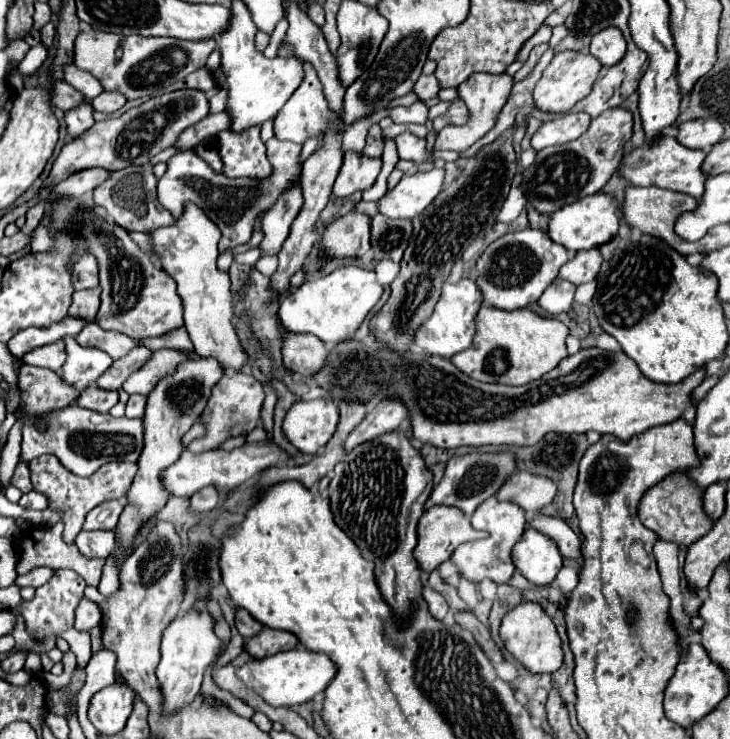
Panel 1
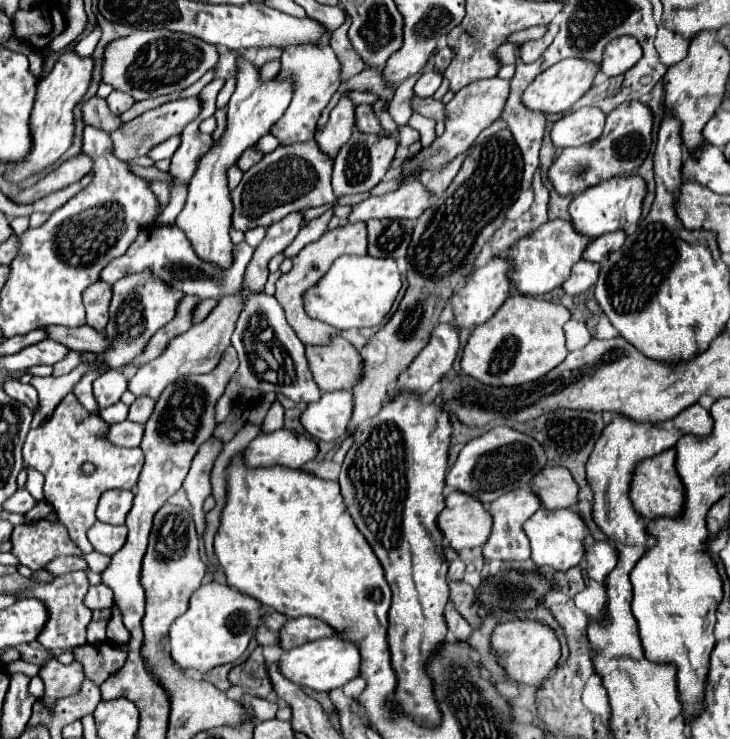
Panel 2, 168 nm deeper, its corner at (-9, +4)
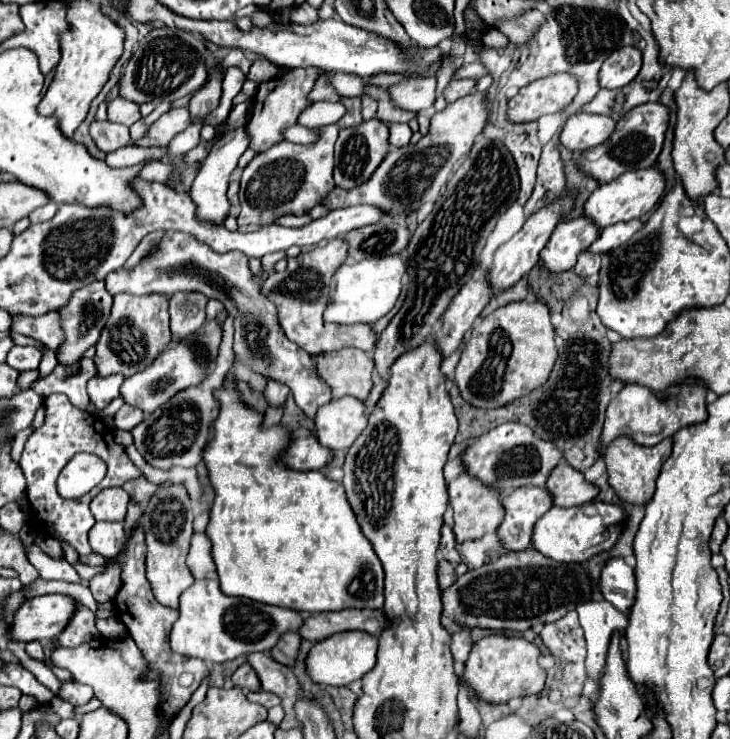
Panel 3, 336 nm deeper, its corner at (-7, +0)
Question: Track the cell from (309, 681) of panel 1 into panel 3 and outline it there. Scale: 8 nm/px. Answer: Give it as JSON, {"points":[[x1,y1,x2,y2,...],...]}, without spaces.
{"points":[[341,631,335,635,329,635,327,639,319,641,307,657,307,671,315,683,323,685,349,685,357,679,361,679,365,673,369,673,375,667,377,657,377,637,365,631]]}

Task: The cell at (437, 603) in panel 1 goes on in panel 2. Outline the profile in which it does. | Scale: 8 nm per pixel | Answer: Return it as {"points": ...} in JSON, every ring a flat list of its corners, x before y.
{"points":[[447,609,445,611,445,621,449,631,459,639,459,641,467,641,467,637,471,635,471,625,455,611,455,609]]}

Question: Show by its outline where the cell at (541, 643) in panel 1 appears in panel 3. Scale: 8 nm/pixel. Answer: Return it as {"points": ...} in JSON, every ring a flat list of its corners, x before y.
{"points":[[491,635,473,645,469,659,465,663,463,681,473,689,477,699,487,703,507,703,511,697,535,695,545,685,545,669,537,665,539,649,519,637]]}

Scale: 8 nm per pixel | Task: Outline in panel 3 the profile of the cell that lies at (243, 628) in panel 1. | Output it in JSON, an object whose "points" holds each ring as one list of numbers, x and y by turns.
{"points":[[289,631,279,639,277,647,273,647,273,651,269,651,269,655,273,659,277,659,279,663,285,663,287,667,293,667,297,653,299,653,299,645,301,645,301,635]]}

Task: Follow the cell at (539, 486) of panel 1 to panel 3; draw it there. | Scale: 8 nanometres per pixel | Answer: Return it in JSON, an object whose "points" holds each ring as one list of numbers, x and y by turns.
{"points":[[561,461,547,479,547,489,559,507,573,507,587,501,593,501,599,493,599,487,585,481,583,473,573,469,569,463]]}

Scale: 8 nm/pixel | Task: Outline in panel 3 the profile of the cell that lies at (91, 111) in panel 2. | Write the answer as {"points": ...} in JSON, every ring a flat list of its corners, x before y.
{"points":[[93,121,91,123,91,137,97,143,97,147,105,153,117,151,119,147,125,147,131,143,129,129,125,125,117,125,111,121]]}

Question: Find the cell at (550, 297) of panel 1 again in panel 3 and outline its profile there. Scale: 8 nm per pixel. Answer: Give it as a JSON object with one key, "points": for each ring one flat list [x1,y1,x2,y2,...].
{"points":[[583,251,577,259,577,265,575,265,575,273,579,273,581,277,591,277,591,275,597,275,599,269,601,269,601,259,603,255,599,253,591,253,591,251]]}

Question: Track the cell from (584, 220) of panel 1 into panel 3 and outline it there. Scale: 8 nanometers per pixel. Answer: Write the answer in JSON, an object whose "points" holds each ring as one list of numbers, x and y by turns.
{"points":[[647,167,639,171,629,171,625,175,619,175,617,179,603,183,597,191,591,193,591,197,585,203,585,215,589,215,601,229,615,225,619,221,631,221,639,219,641,215,649,213,659,199,665,193,665,175,657,167]]}

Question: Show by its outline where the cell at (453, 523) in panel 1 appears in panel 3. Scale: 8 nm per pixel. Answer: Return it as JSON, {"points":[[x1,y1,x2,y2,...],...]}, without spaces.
{"points":[[463,471,449,483,449,503,453,507,453,531,457,543,463,543,467,539,481,539,485,533,495,531,505,515,505,509,501,507,501,493,495,487,485,485,481,479,469,475,467,471]]}

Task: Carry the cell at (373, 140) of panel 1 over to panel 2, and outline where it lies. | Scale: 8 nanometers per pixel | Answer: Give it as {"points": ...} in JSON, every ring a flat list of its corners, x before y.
{"points":[[357,105,355,109,355,115,357,115,357,123,355,127,361,131,361,133,369,133,369,135,385,135,375,111,371,105]]}

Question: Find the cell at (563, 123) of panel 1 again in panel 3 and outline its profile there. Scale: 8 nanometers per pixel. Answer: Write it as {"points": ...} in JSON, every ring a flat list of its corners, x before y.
{"points":[[577,113,569,117,561,133,561,145,571,151,585,151,605,143,615,131,615,121,605,115]]}

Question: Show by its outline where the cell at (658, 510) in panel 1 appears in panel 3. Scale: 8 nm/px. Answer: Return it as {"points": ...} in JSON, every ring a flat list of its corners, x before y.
{"points":[[617,437,613,439,601,459,605,461,607,467,607,477,609,477,609,485,615,489,615,493,625,501,625,503,647,503,653,493,655,493,655,479,659,477,661,465,667,461,667,457,671,455,671,447,673,447,673,439,667,437,663,439,659,445,655,447,645,447,645,445,637,445,631,437]]}

